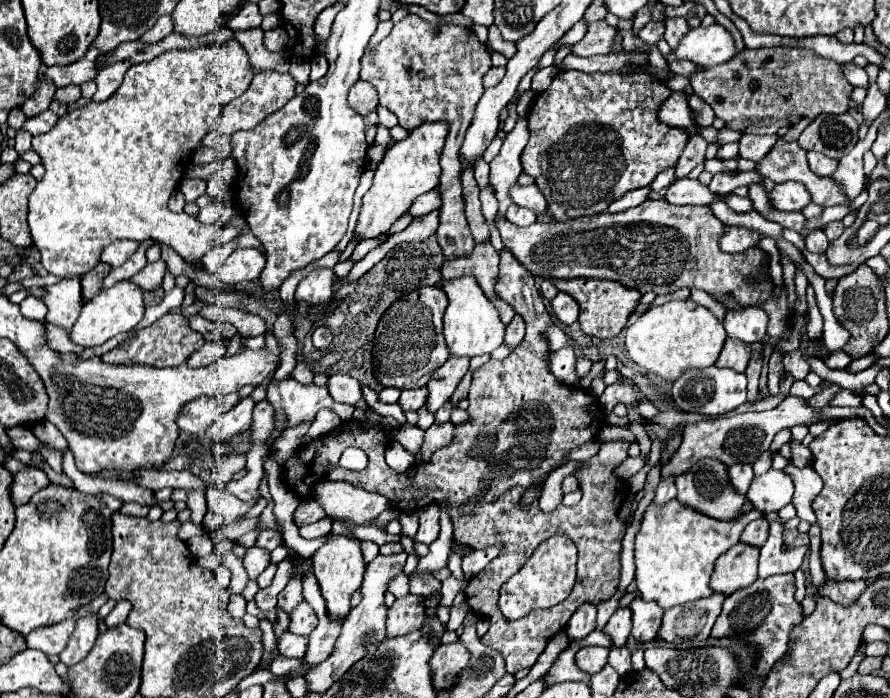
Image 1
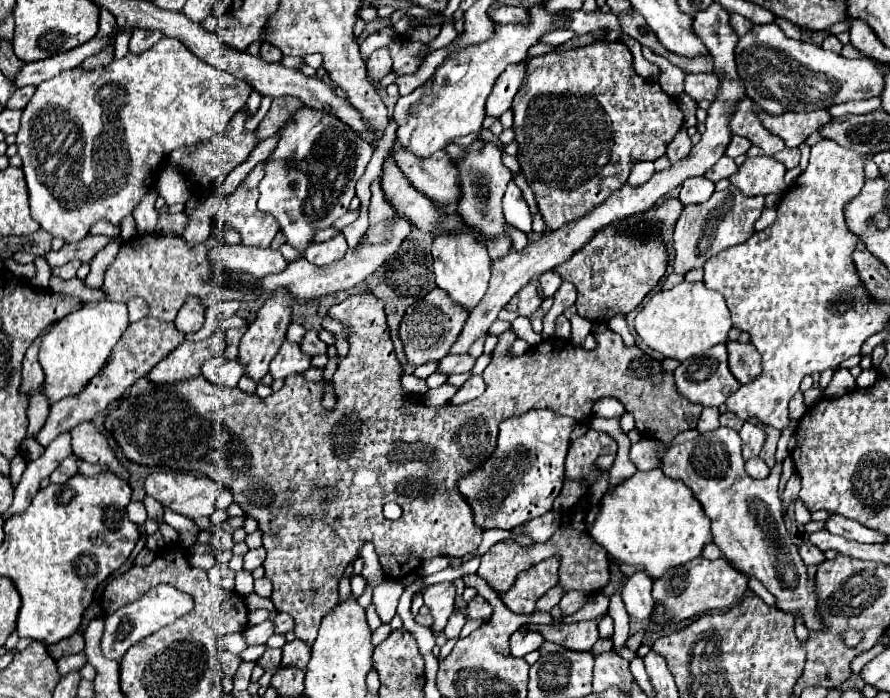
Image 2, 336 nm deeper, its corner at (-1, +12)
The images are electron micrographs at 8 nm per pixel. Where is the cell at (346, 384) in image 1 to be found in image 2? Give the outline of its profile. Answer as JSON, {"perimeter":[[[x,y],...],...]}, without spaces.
{"perimeter":[[[307,330],[303,340],[301,340],[301,350],[309,356],[317,356],[317,354],[327,354],[327,344],[323,344],[319,338],[317,338],[317,330]]]}

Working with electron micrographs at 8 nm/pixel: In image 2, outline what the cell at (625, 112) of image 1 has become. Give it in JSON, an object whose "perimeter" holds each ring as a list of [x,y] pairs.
{"perimeter":[[[591,42],[579,50],[549,52],[529,58],[527,78],[513,100],[515,142],[519,144],[517,160],[531,186],[537,208],[549,230],[585,216],[599,206],[611,192],[619,190],[635,162],[665,156],[667,146],[683,124],[683,112],[677,98],[665,94],[659,82],[641,78],[633,68],[633,56],[623,42]]]}

